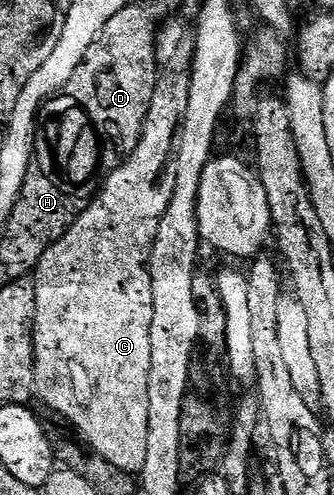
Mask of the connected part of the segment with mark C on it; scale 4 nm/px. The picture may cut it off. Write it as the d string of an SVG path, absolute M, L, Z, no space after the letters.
M182 75L175 81L159 84L154 92L146 122L142 128L142 136L137 138L134 150L117 169L107 173L98 196L90 206L78 216L76 223L48 251L44 251L44 259L40 259L38 268L34 270L34 286L36 287L36 315L34 316L34 387L37 400L43 401L50 409L55 409L62 417L67 417L78 428L77 436L94 452L99 453L112 467L120 467L124 471L138 475L144 467L144 459L148 455L148 367L152 367L152 343L148 343L148 331L152 327L152 279L150 278L150 252L154 246L156 231L160 231L160 219L164 219L164 211L168 211L172 191L176 191L176 150L178 137L182 128L182 120L188 107L190 91L189 76Z

